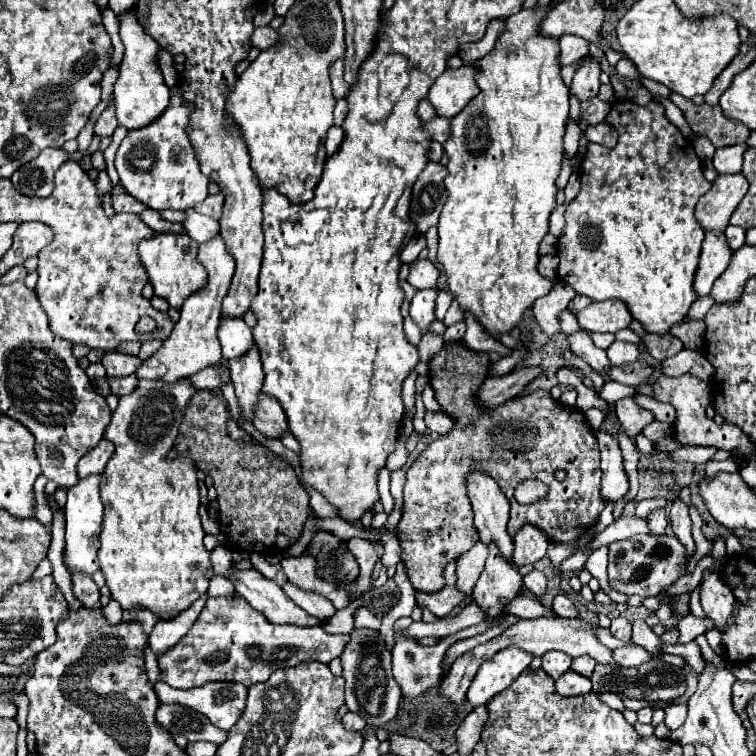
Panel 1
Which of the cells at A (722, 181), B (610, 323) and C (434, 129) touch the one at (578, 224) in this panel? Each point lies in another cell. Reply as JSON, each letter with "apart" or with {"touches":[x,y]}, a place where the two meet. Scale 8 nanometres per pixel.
{"A":{"touches":[695,209]},"B":{"touches":[620,301]},"C":"apart"}

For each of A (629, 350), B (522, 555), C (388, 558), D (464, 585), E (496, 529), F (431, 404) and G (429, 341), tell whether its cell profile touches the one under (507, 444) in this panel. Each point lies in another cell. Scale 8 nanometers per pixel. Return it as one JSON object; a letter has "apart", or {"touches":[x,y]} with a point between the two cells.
{"A":"apart","B":{"touches":[536,527]},"C":{"touches":[400,547]},"D":{"touches":[467,550]},"E":{"touches":[472,505]},"F":{"touches":[435,397]},"G":{"touches":[436,352]}}

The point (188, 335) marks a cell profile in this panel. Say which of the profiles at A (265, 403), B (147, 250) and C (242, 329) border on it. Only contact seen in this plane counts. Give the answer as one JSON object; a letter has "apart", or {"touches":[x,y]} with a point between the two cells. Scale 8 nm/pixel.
{"A":"apart","B":{"touches":[205,281]},"C":{"touches":[218,340]}}

